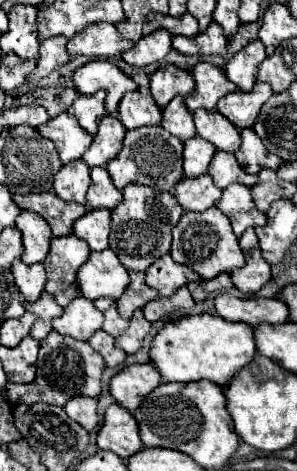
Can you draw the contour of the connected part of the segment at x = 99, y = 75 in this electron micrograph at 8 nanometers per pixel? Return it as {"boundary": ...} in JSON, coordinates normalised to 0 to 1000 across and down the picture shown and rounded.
{"boundary":[[[333,125],[259,146],[246,159],[246,172],[253,172],[266,197],[279,197],[279,202],[327,197],[340,189],[360,193],[360,240],[367,244],[394,244],[407,206],[421,197],[461,189],[455,172],[441,163],[428,163],[407,146],[394,146],[380,134],[333,130]]]}

